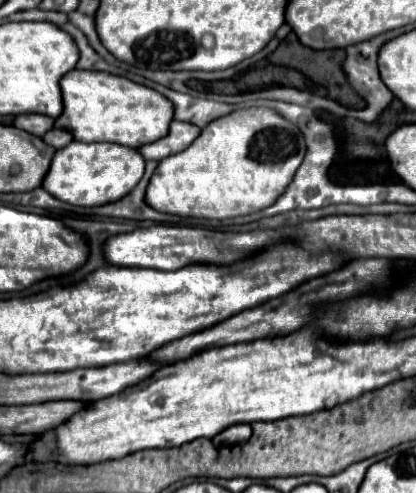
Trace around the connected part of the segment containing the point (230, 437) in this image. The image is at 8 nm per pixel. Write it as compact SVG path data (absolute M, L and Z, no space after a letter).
M240 423L240 425L226 427L216 437L212 437L212 441L214 441L214 445L236 445L236 443L248 441L250 435L252 435L250 425L248 423Z

